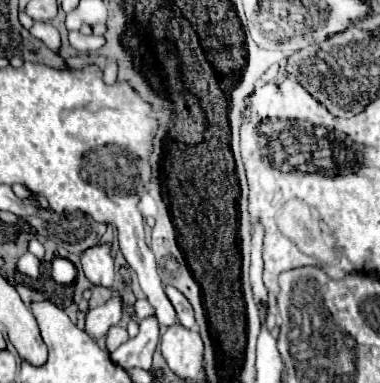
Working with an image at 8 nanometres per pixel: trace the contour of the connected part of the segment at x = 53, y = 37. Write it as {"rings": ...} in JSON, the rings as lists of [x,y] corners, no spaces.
{"rings":[[[35,22],[29,32],[37,40],[45,42],[49,50],[53,50],[53,52],[61,50],[61,38],[59,38],[59,32],[57,32],[57,28],[53,24],[49,24],[49,22]]]}

